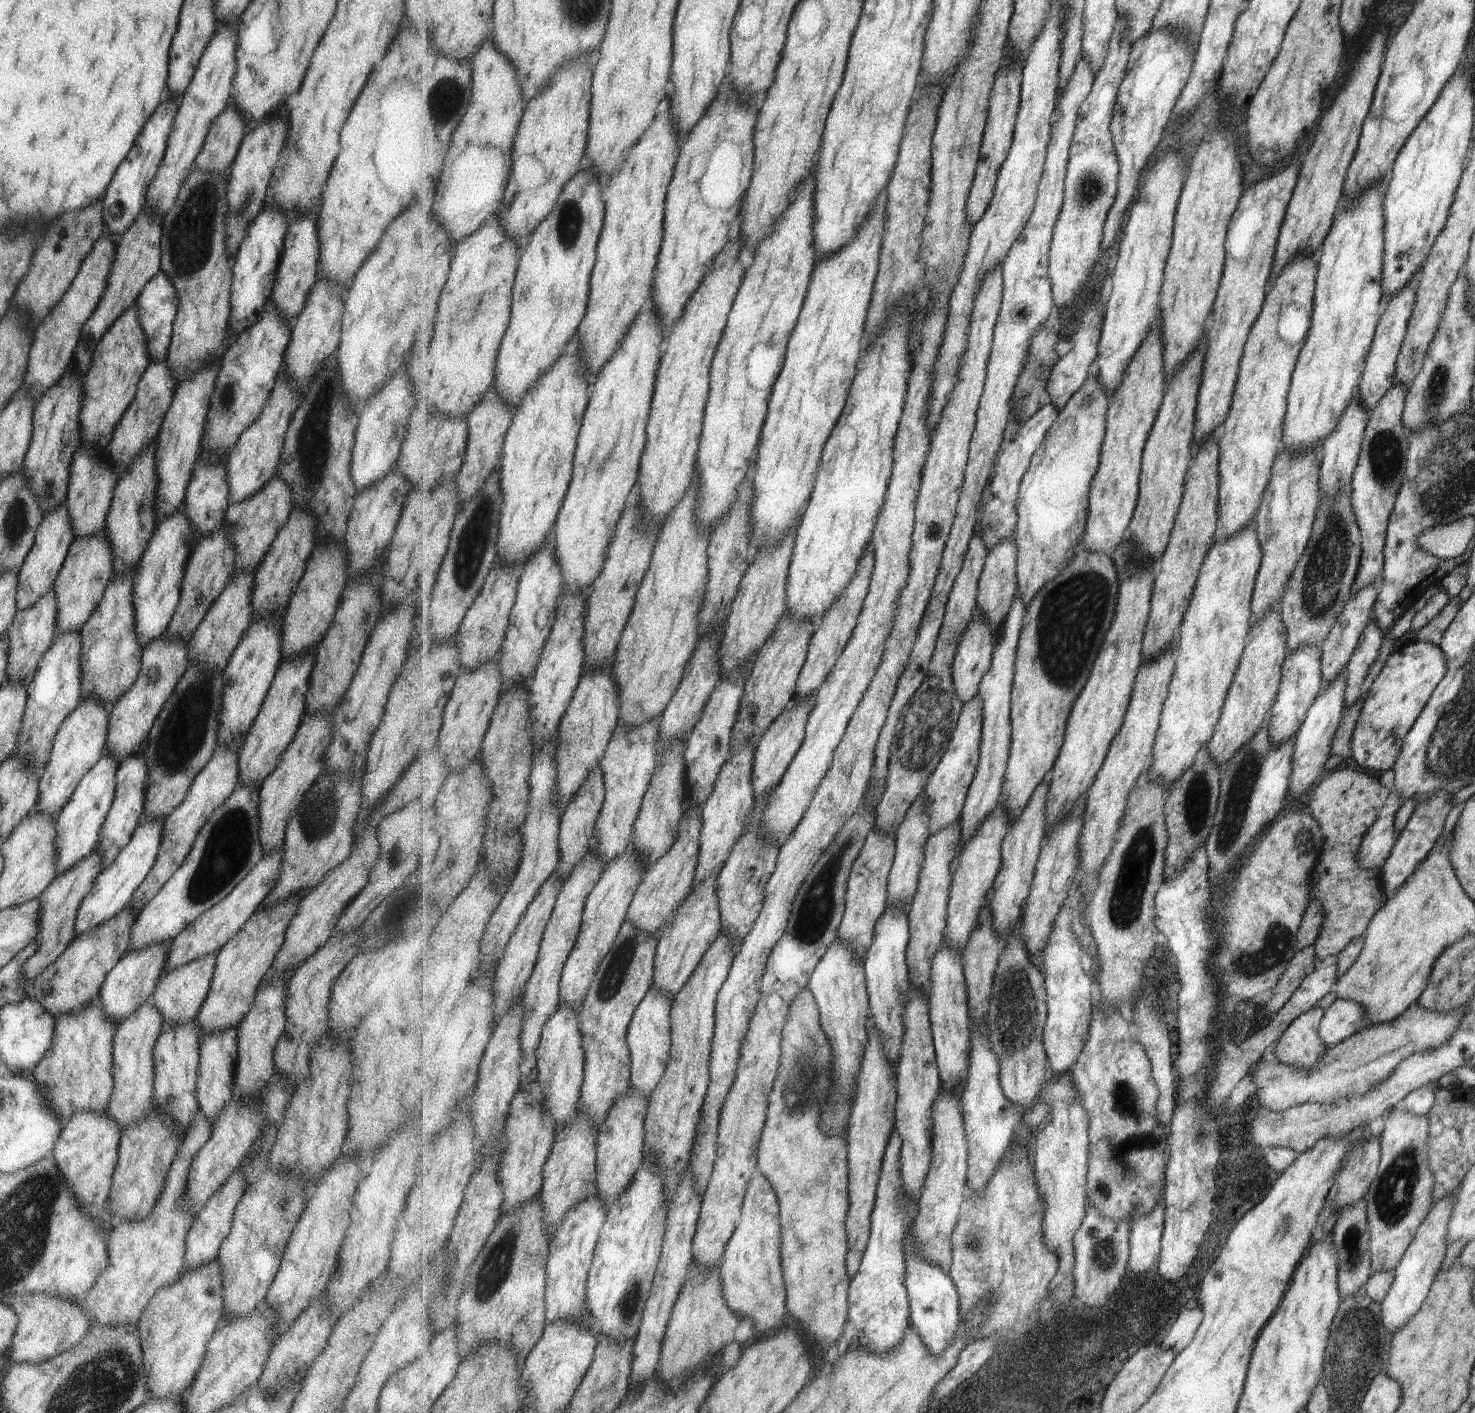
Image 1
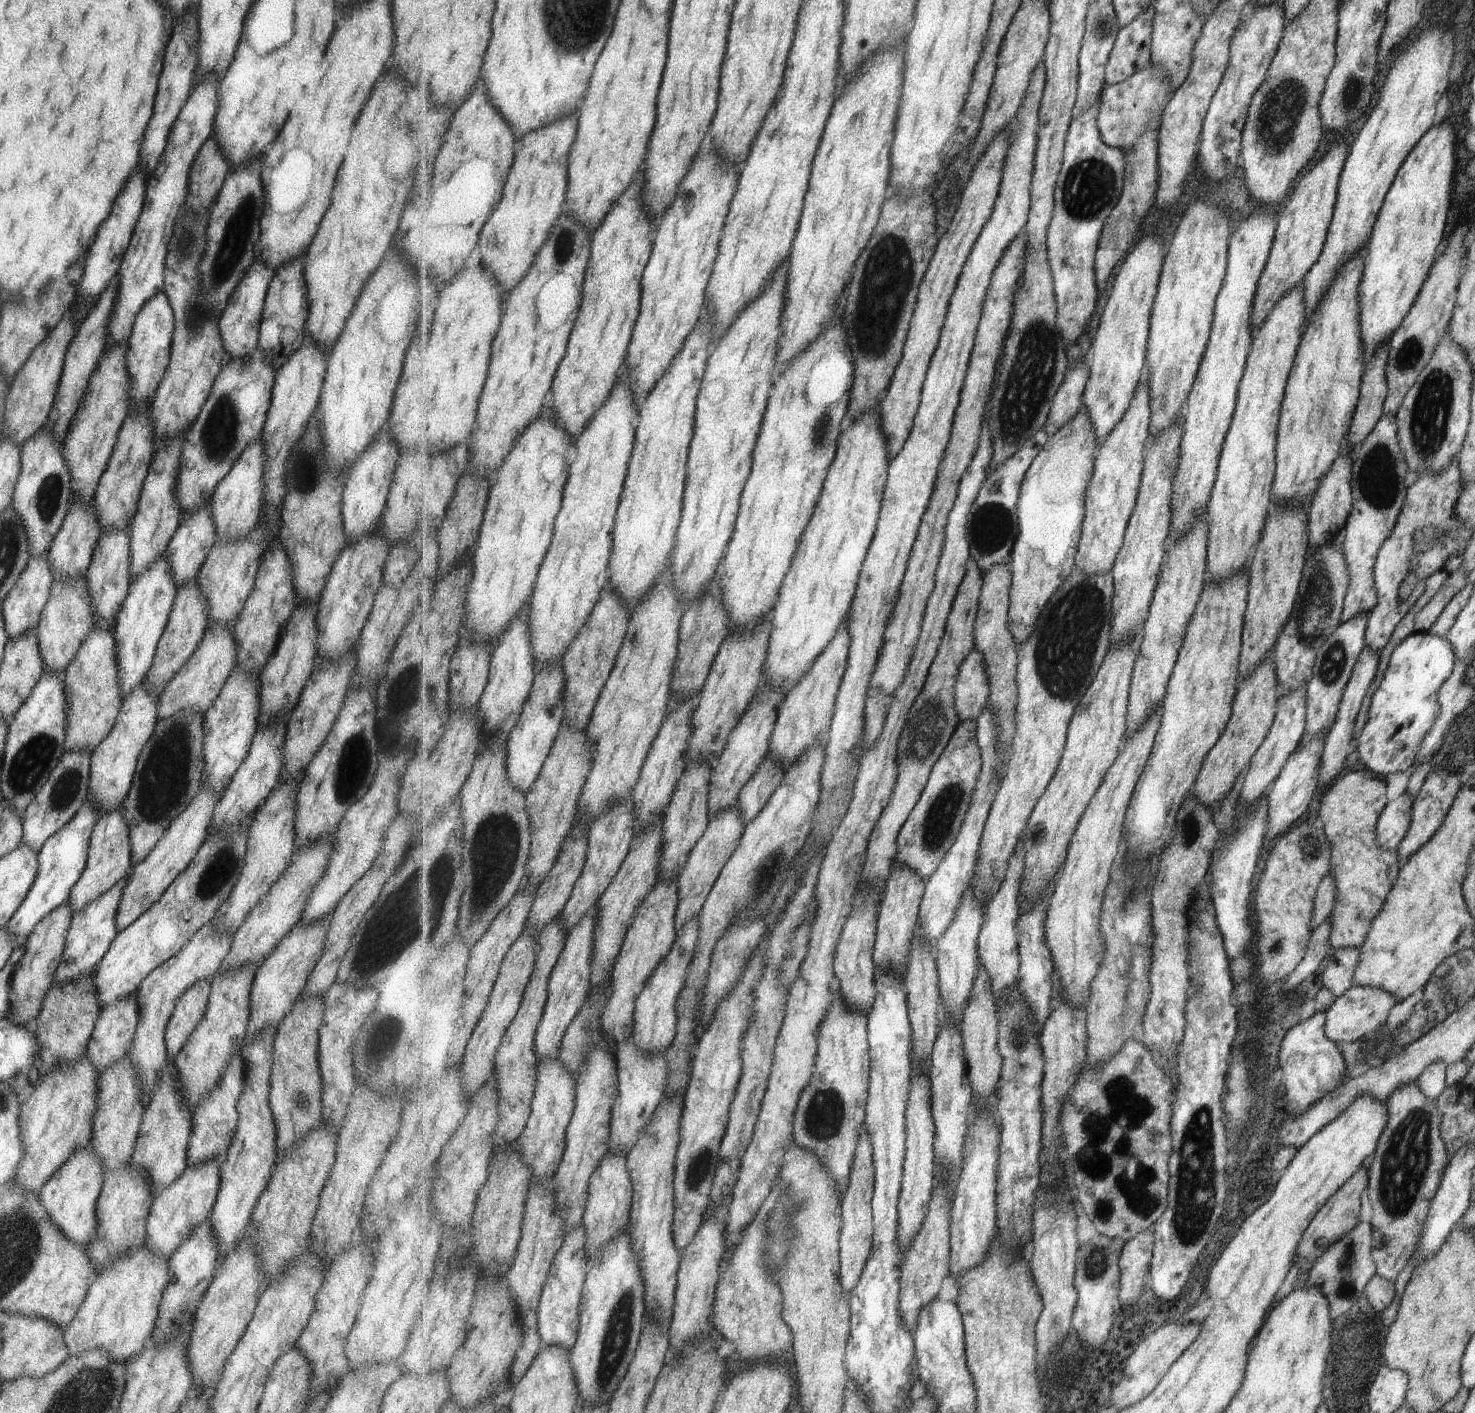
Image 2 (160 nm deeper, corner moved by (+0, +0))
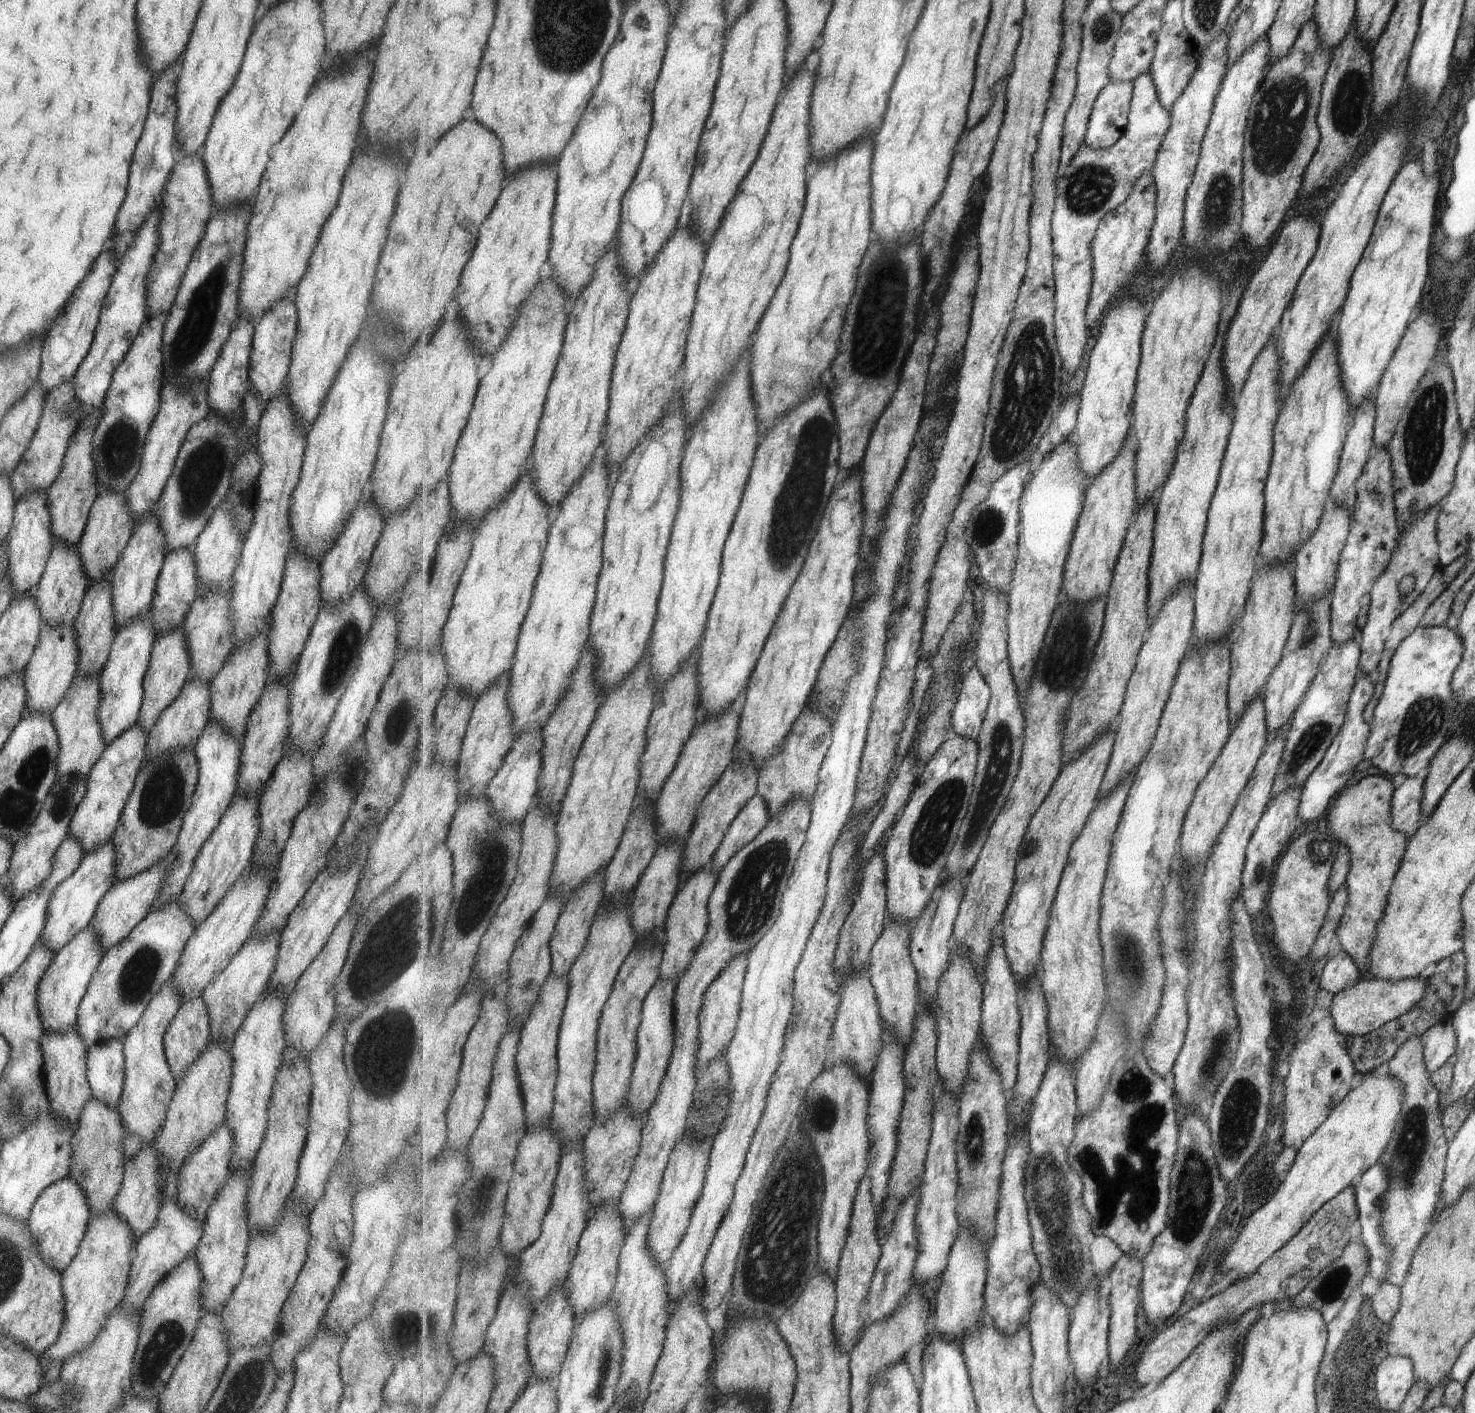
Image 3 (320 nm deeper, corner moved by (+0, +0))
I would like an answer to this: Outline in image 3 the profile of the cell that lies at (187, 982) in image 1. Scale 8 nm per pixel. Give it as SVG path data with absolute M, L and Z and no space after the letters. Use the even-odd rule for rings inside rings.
M199 996L181 1003L167 1025L162 1038L164 1055L176 1082L208 1043L210 1036L208 1024L206 1006Z

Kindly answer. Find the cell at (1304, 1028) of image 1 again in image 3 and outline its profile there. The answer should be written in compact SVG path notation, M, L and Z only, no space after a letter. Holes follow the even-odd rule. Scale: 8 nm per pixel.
M1329 1014L1315 1023L1305 1040L1296 1042L1290 1050L1290 1064L1283 1080L1285 1101L1283 1107L1283 1144L1297 1148L1321 1126L1329 1112L1339 1103L1351 1088L1355 1067L1346 1051L1347 1038L1335 1030Z

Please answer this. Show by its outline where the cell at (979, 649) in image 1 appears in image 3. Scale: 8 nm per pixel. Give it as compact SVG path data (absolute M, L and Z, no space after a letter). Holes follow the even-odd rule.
M973 666L959 686L959 695L952 712L952 726L957 736L977 742L991 699L992 688L979 667Z

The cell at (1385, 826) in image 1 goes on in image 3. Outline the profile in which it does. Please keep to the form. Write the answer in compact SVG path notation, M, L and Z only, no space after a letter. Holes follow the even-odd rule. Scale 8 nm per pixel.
M1405 777L1399 788L1393 789L1390 806L1390 825L1394 831L1409 838L1423 820L1420 811L1421 783L1424 779Z

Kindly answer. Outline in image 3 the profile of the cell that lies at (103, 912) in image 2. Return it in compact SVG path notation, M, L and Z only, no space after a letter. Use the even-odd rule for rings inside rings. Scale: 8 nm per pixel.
M89 924L74 934L53 956L36 986L36 1005L42 1027L48 1033L65 1031L76 1019L76 1008L105 949Z

